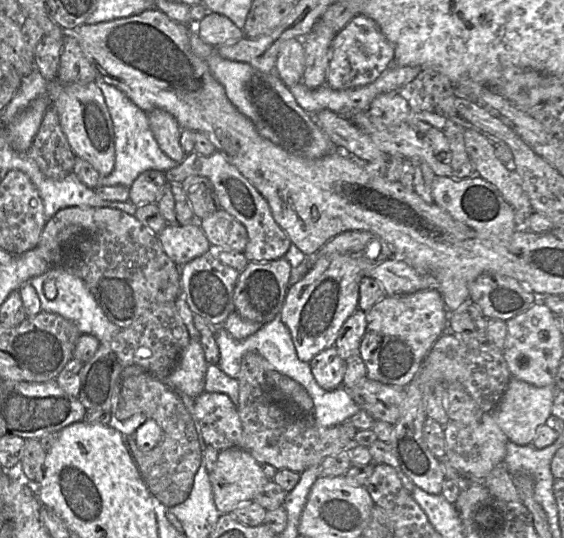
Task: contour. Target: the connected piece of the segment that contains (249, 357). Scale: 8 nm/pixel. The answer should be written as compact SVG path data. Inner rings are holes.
M248 352L241 361L238 374L238 413L243 427L241 448L249 452L260 464L271 464L276 469L289 469L302 473L314 465L344 449L350 449L352 442L342 432L340 426L319 429L314 425L314 403L306 389L283 375L259 353ZM277 388L291 398L307 413L302 418L285 418L285 413L269 402L266 390Z

